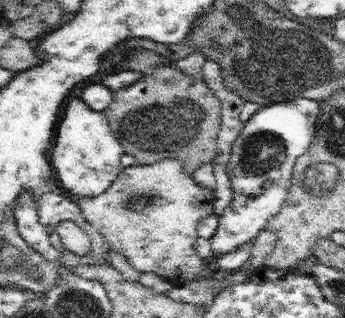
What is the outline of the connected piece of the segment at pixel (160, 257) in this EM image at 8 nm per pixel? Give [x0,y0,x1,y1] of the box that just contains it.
[74,158,216,283]

